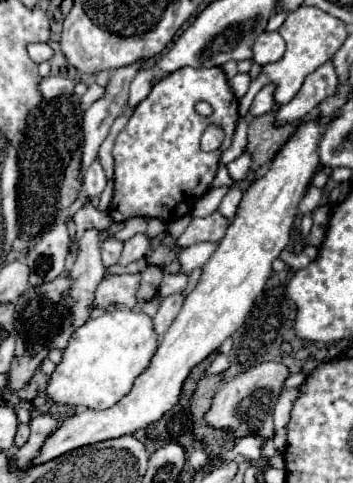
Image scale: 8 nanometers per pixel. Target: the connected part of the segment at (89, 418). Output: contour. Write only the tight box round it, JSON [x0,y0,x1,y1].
[29,119,321,465]

